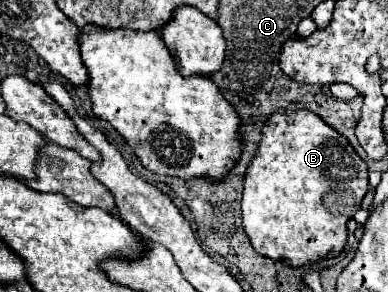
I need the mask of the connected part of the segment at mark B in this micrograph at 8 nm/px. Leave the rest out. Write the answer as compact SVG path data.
M308 109L292 111L292 113L274 111L268 117L266 125L262 127L262 139L258 143L258 149L256 149L252 161L250 161L250 167L246 169L246 175L244 175L244 195L242 195L244 231L250 237L250 243L256 249L256 253L266 255L270 259L284 259L284 261L288 261L294 267L306 265L306 263L312 263L312 261L320 261L320 259L326 259L330 253L338 255L344 249L346 237L348 237L348 233L346 233L346 221L352 219L352 215L360 209L360 203L362 203L366 191L368 191L368 165L360 159L360 155L352 149L352 145L348 143L348 139L344 135L340 135L338 131L334 131L334 127L330 127L326 121L322 121L322 117L318 117L316 113L312 113Z

